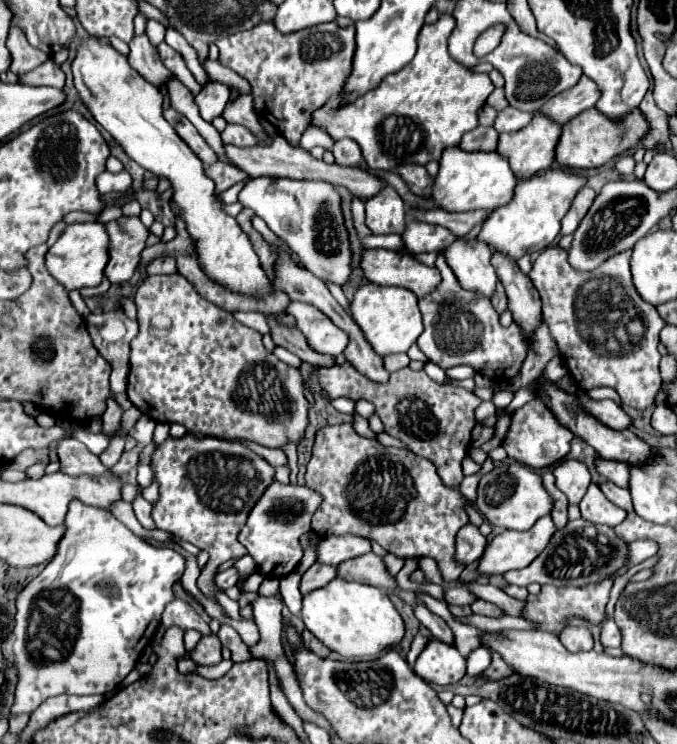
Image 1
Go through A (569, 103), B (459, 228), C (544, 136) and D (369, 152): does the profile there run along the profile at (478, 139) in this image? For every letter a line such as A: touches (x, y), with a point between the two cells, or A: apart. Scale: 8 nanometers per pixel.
A: apart
B: apart
C: touches (498, 141)
D: touches (466, 132)

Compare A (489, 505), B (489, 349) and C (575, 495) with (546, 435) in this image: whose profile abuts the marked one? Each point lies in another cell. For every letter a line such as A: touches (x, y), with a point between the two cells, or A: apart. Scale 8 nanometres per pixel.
A: touches (521, 463)
B: apart
C: touches (564, 458)

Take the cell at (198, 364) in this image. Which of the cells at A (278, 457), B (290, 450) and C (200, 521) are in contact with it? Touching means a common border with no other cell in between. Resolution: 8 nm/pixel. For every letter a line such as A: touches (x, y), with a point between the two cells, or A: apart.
A: touches (261, 444)
B: touches (288, 442)
C: touches (222, 438)

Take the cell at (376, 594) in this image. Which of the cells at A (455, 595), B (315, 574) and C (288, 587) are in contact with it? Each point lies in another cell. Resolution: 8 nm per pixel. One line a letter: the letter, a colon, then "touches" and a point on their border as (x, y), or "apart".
A: apart
B: touches (320, 587)
C: touches (302, 604)

